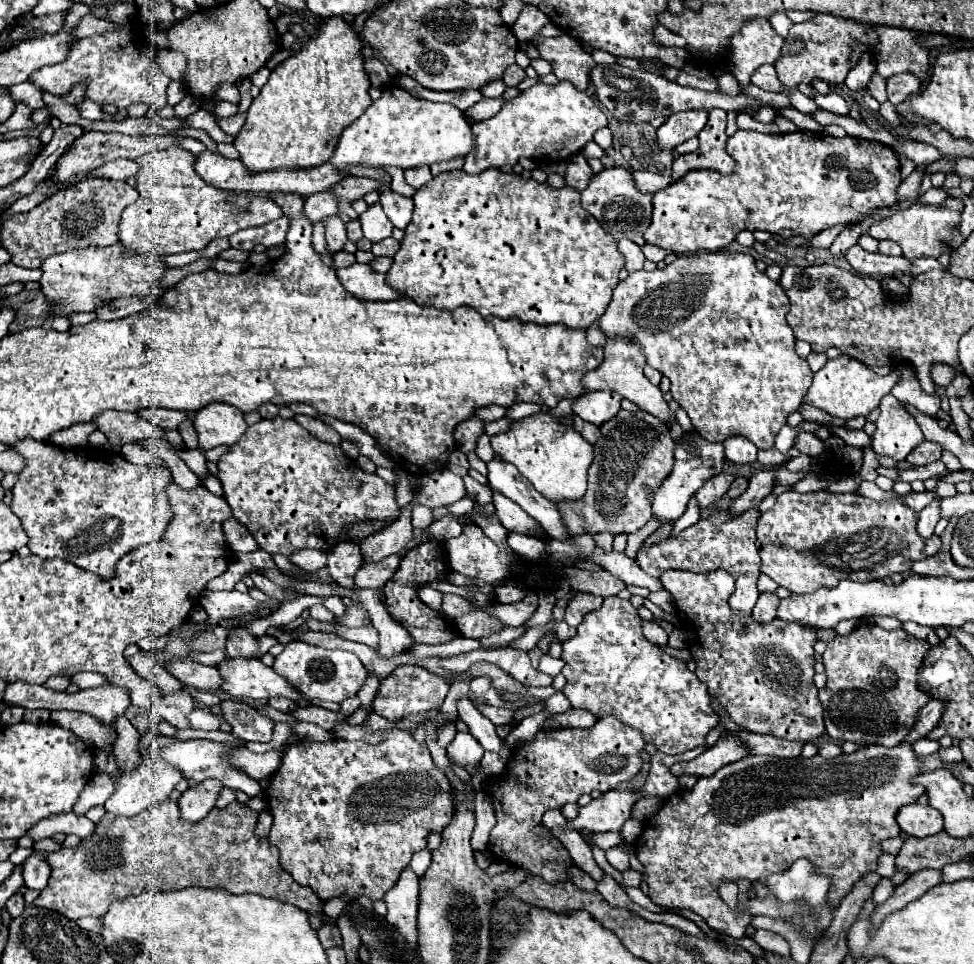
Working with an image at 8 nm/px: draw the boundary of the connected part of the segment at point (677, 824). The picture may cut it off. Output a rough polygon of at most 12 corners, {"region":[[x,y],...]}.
{"region":[[908,742],[746,756],[634,850],[656,906],[744,938],[798,858],[838,908],[924,788]]}

